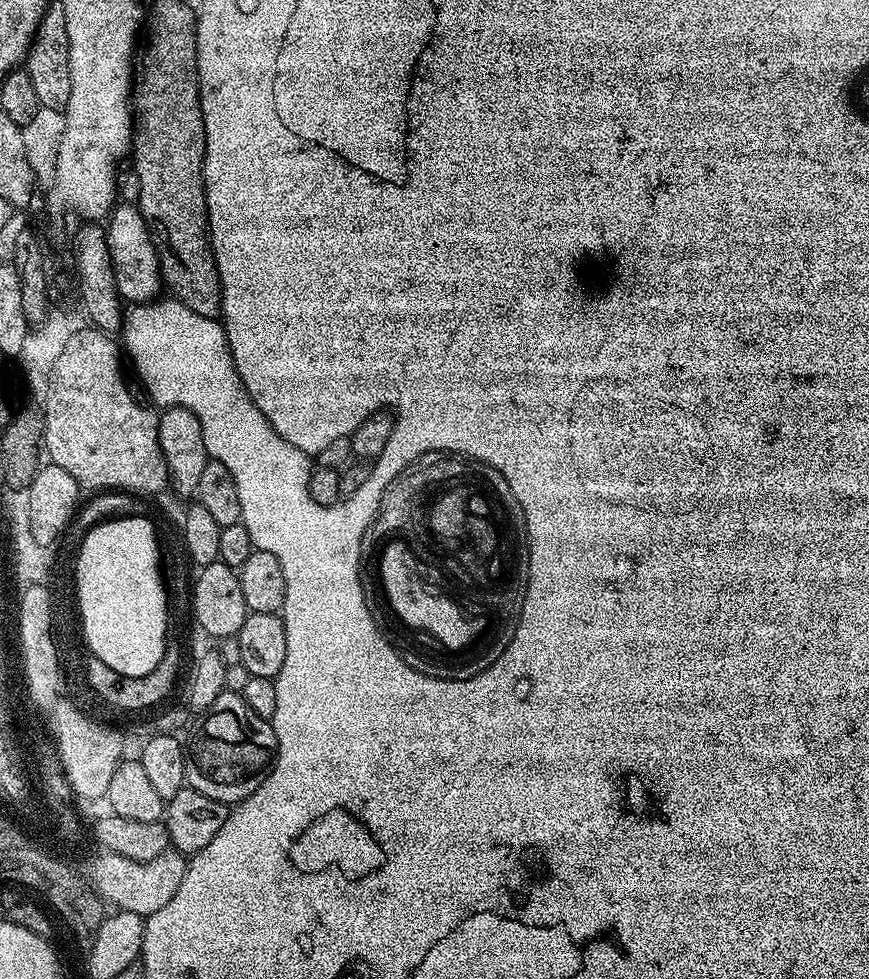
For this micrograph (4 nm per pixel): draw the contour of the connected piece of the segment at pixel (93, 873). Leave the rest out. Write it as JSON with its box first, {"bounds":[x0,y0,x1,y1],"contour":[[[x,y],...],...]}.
{"bounds":[88,850,185,918],"contour":[[[175,850],[163,852],[158,854],[158,858],[149,860],[131,860],[116,852],[109,852],[103,859],[88,864],[88,878],[104,892],[100,899],[105,905],[147,918],[162,910],[162,906],[174,898],[178,886],[182,886],[185,867],[185,857]]]}

